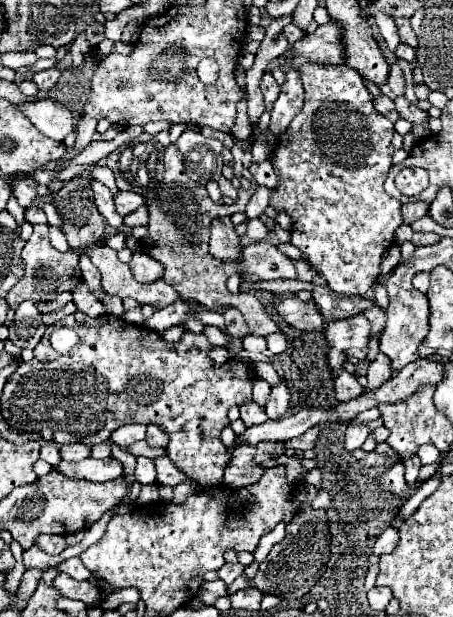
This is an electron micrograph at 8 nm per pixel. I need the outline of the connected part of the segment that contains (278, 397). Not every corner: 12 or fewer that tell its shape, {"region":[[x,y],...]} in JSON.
{"region":[[284,378],[272,386],[264,410],[270,420],[280,420],[290,408],[290,390]]}

